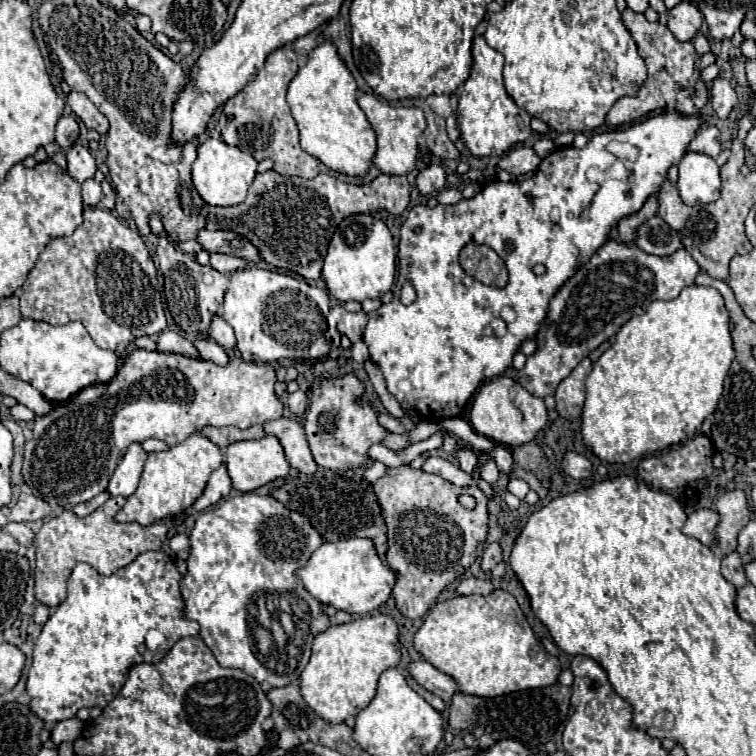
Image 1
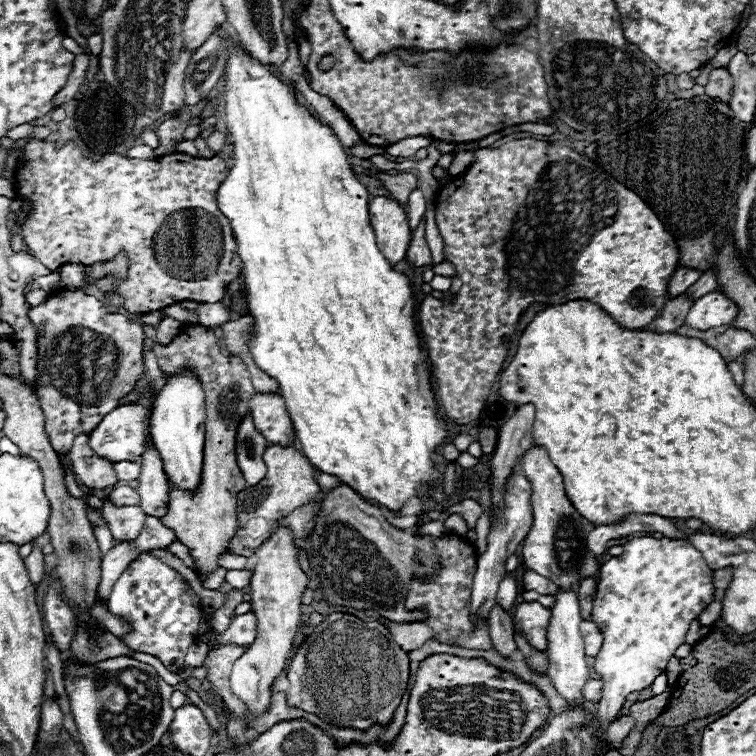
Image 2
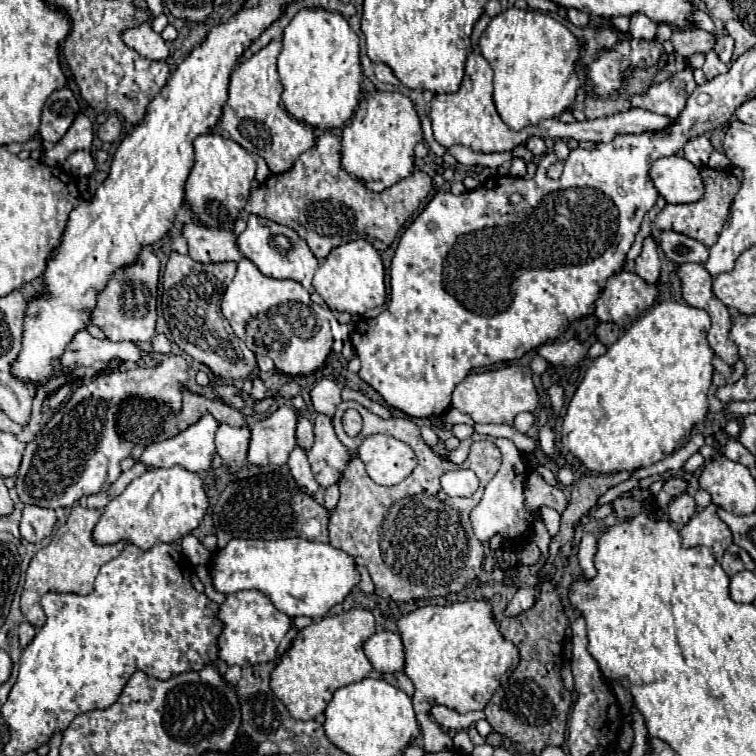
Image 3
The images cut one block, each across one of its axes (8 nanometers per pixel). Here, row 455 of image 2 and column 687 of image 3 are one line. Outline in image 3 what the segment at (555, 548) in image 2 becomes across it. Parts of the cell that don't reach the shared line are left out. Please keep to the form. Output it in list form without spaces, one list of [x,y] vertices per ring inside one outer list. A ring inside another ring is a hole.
[[[710,504],[682,528],[682,546],[706,546],[712,550],[714,558],[720,560],[724,550],[732,544],[730,528],[718,518],[718,506]],[[720,544],[720,546],[718,546]]]

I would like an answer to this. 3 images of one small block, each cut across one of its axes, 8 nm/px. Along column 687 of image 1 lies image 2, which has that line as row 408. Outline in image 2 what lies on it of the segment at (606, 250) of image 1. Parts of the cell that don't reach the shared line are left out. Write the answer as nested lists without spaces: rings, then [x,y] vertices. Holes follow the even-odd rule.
[[[256,392],[250,398],[250,408],[252,408],[254,424],[258,432],[268,440],[268,444],[292,446],[296,442],[292,418],[286,410],[286,402],[280,396],[280,392],[274,394]]]

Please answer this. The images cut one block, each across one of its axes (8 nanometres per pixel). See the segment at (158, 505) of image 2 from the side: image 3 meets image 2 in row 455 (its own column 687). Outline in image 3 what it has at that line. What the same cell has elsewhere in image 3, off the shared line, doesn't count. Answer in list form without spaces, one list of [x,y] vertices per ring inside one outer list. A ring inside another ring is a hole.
[[[704,134],[704,136],[696,136],[692,138],[686,146],[684,146],[684,156],[698,168],[704,168],[708,164],[708,156],[712,154],[712,142],[710,138]]]

